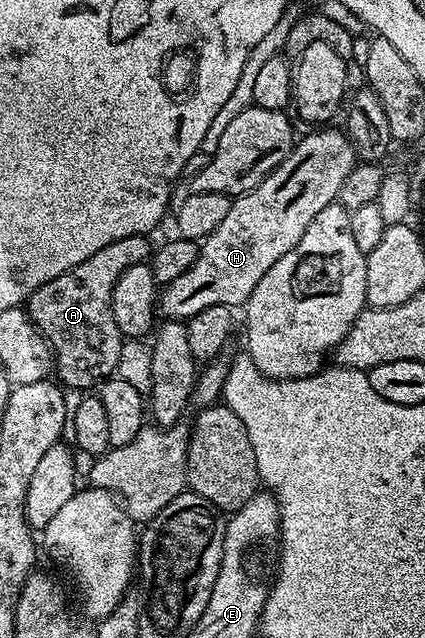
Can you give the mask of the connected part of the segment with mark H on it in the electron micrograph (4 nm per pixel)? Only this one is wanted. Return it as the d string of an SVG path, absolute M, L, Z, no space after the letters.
M319 128L316 134L307 134L296 141L293 149L287 153L286 160L280 164L276 170L269 176L265 176L265 180L261 180L261 184L253 190L247 191L245 194L238 195L232 201L229 212L225 215L225 220L221 220L221 224L217 224L217 228L208 238L202 239L199 246L199 255L193 264L191 270L186 270L181 276L177 276L177 280L166 283L162 287L161 293L157 298L157 310L164 319L180 319L186 320L197 316L197 312L205 312L205 308L213 308L214 306L230 306L232 308L242 307L247 301L247 297L253 292L253 288L257 288L257 284L261 280L261 276L265 276L265 272L269 272L269 268L273 268L273 264L277 264L277 260L281 260L281 256L285 256L285 252L289 252L297 244L297 240L301 240L301 236L305 236L305 228L309 228L309 224L313 224L313 216L317 216L317 212L321 212L321 208L332 205L338 199L341 184L345 184L345 176L349 176L349 172L355 169L357 165L357 155L354 146L351 145L350 138L342 129L327 130L331 128Z

